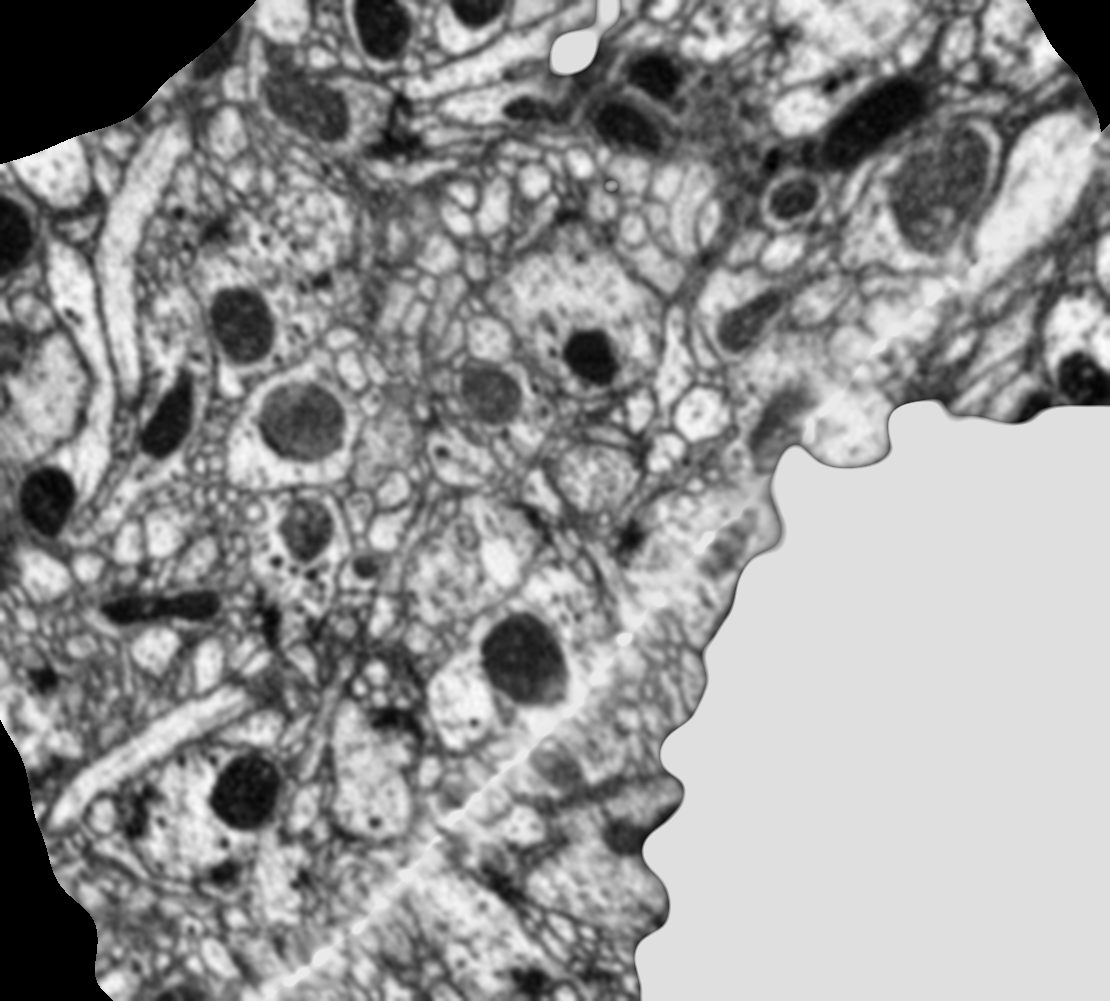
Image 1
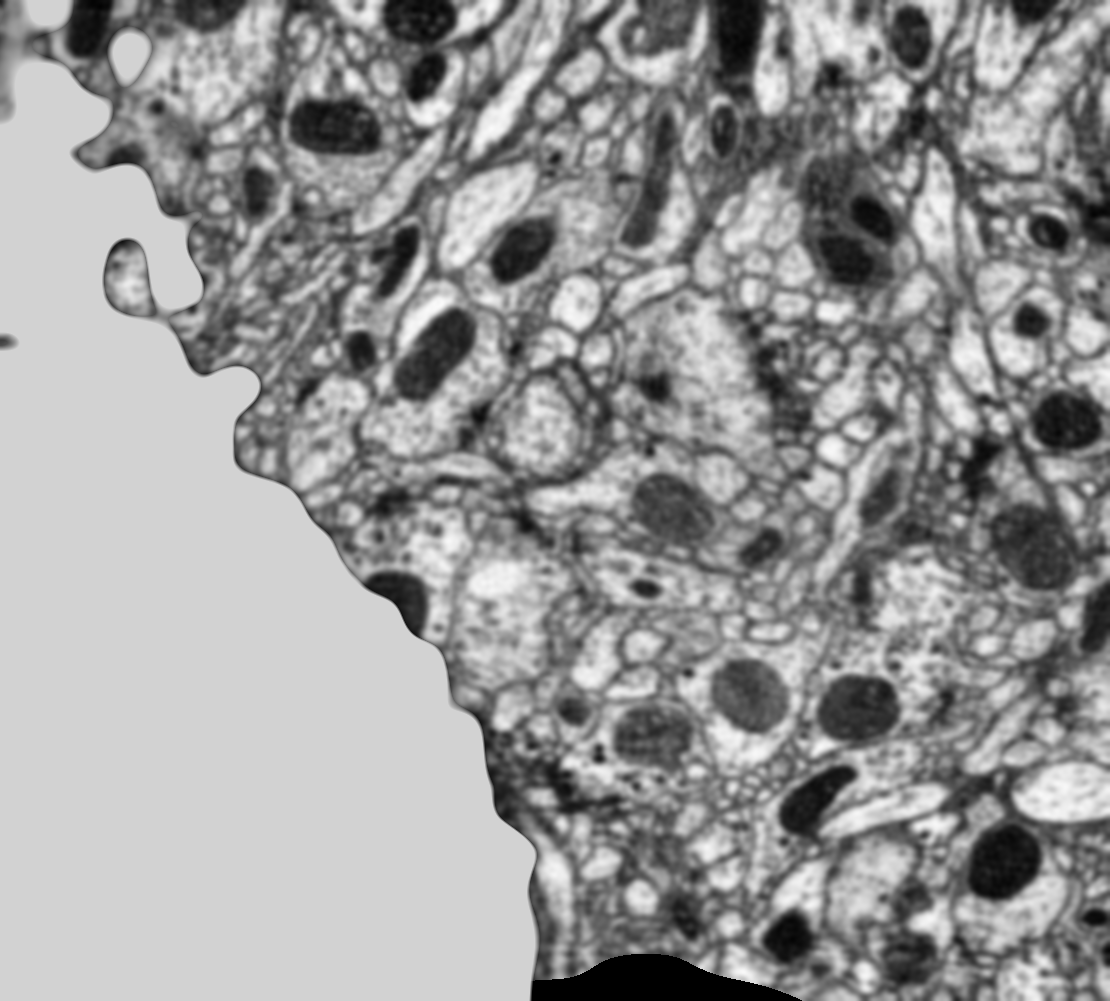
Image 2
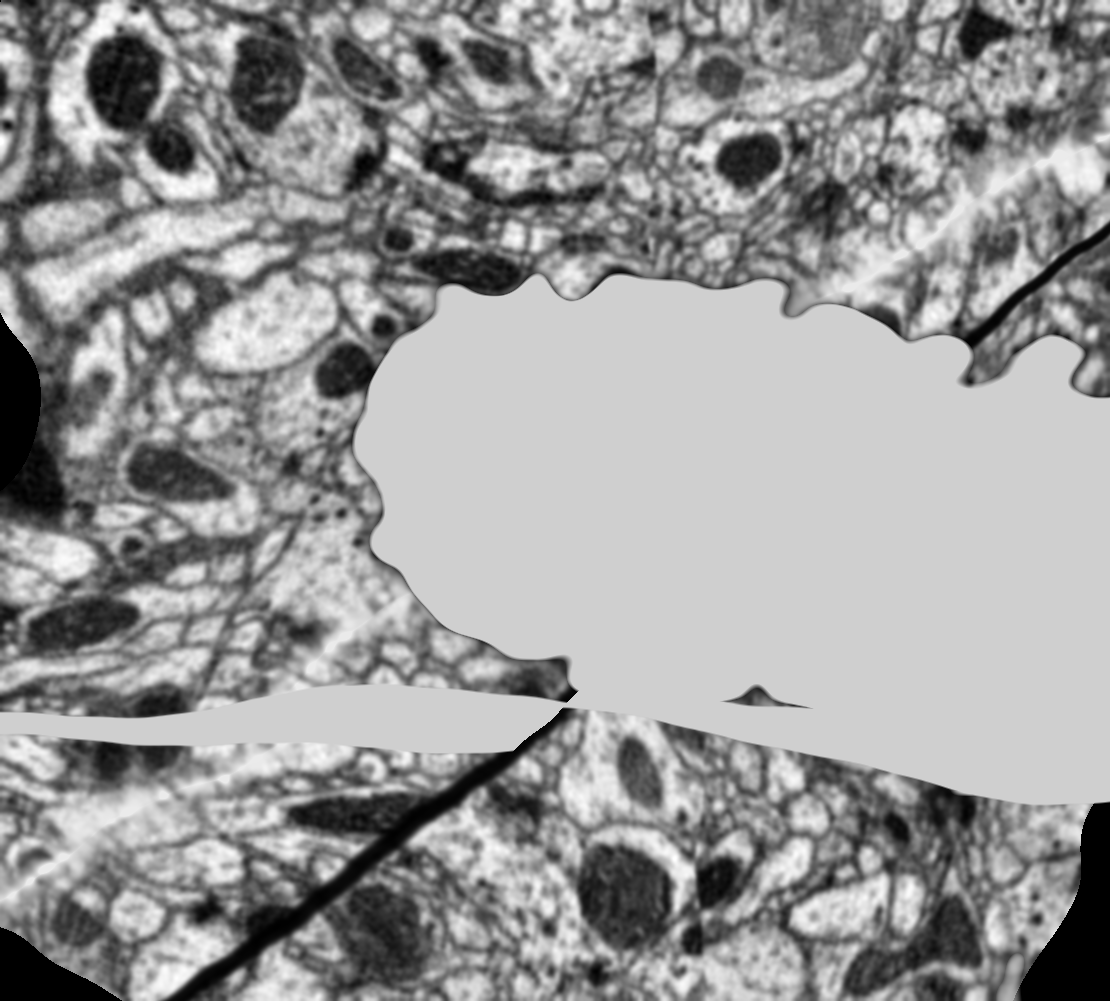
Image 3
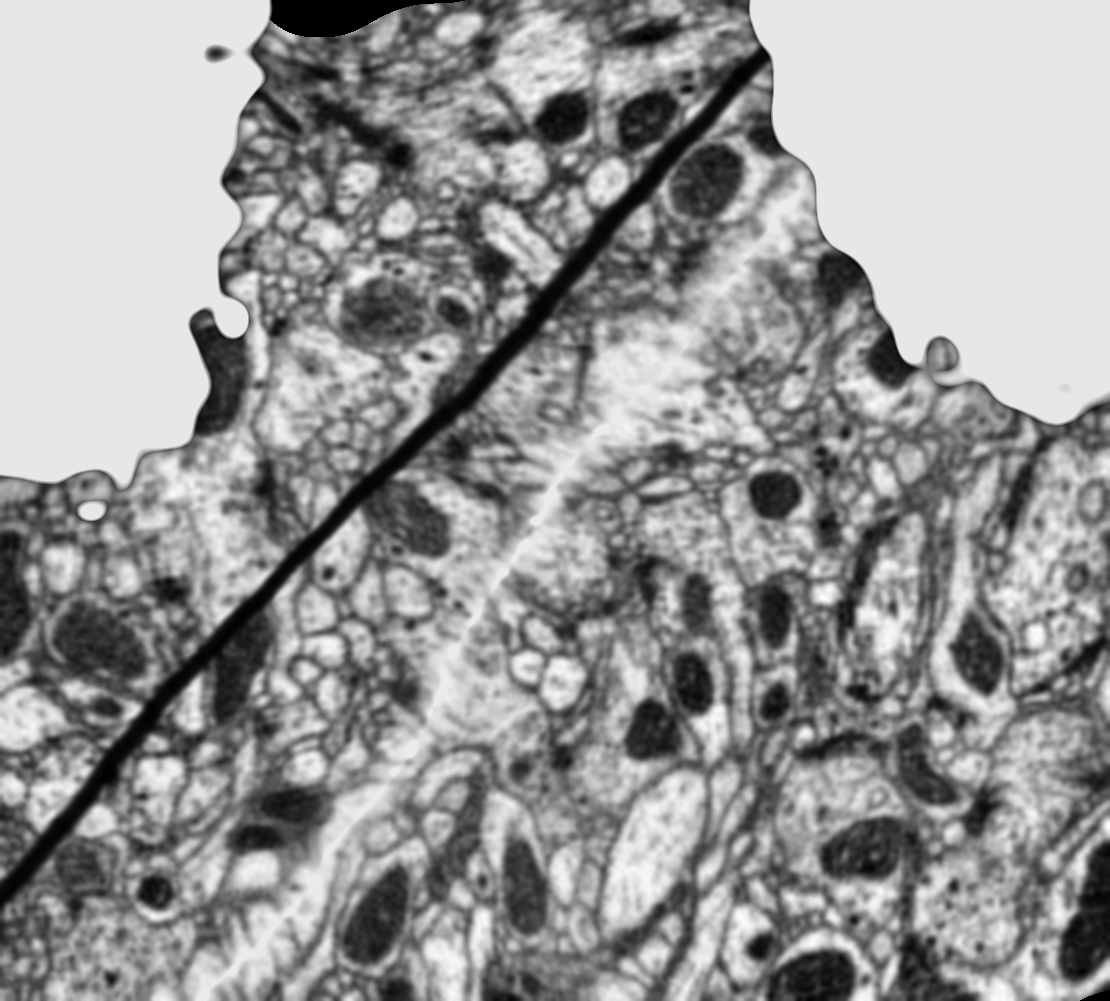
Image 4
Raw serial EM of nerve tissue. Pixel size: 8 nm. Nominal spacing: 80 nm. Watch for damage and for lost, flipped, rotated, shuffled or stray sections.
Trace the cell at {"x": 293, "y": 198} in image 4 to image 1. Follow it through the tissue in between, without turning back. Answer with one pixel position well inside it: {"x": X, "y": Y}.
{"x": 126, "y": 549}

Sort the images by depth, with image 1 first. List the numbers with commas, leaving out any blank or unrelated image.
1, 2, 3, 4

